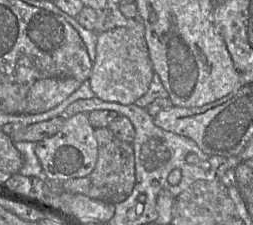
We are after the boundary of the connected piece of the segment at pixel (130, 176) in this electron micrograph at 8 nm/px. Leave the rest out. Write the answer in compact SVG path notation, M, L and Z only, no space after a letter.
M95 128L98 158L93 171L82 178L64 181L61 187L69 193L79 193L90 198L117 204L126 200L135 185L135 159L133 145L119 140L108 128Z

